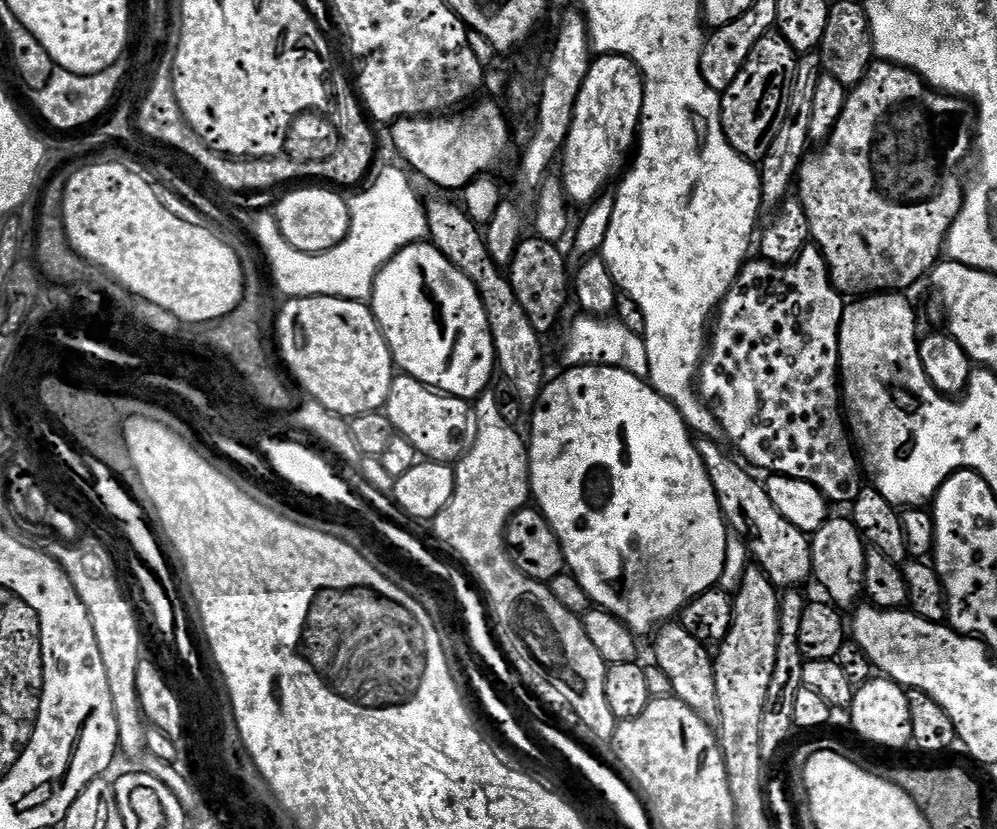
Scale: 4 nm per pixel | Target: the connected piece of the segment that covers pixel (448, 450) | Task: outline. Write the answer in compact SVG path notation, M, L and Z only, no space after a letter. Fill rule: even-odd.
M400 374L397 375L396 379L392 381L392 385L390 386L390 394L388 395L386 411L388 413L388 417L390 418L390 422L396 428L397 437L399 437L401 441L404 439L406 443L413 444L413 446L421 452L421 457L430 460L437 460L437 462L440 464L452 464L453 462L459 460L460 457L464 456L470 449L472 449L472 443L476 440L476 414L473 405L469 403L469 401L459 400L459 398L456 396L445 396L431 388L428 388L422 382L415 380L413 376Z

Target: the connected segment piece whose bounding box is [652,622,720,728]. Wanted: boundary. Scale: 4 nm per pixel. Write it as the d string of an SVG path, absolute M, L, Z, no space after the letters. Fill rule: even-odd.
M678 622L665 623L657 634L652 658L665 671L666 678L670 679L673 695L690 706L707 725L719 727L717 686L714 683L715 661L707 645L687 633Z

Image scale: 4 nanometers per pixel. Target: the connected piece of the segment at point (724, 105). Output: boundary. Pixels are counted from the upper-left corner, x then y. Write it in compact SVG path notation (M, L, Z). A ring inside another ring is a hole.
M778 34L763 36L750 50L750 58L742 66L738 78L730 82L720 98L720 117L726 138L744 160L760 161L770 150L770 142L778 134L790 106L792 83L796 77L797 53Z

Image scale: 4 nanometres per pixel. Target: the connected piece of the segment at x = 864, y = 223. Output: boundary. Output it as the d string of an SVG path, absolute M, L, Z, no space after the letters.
M876 62L868 69L862 82L858 82L850 89L846 98L846 106L838 118L838 126L834 126L828 139L817 148L820 148L817 152L816 149L809 151L808 155L804 157L804 163L800 166L798 199L806 210L806 218L812 231L811 239L828 263L828 273L832 275L832 285L845 297L859 298L865 294L878 292L903 293L908 290L904 288L914 287L923 276L925 279L931 273L932 267L941 259L946 248L950 226L962 210L966 180L960 177L960 167L963 166L968 151L971 153L974 148L973 105L967 99L928 87L916 72L912 72L908 68L887 62Z

